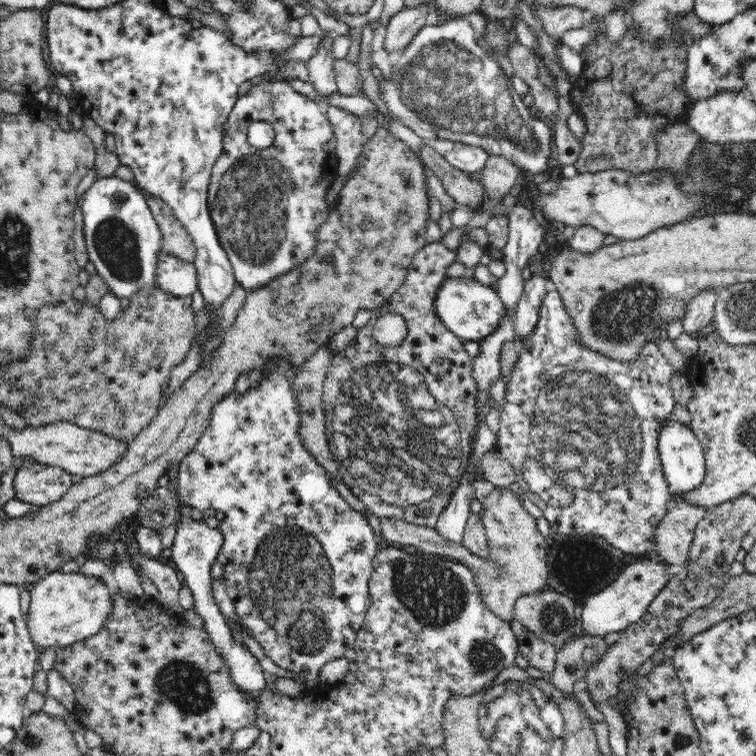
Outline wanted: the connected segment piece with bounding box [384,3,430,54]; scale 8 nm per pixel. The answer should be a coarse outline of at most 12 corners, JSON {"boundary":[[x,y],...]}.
{"boundary":[[430,5],[404,7],[390,18],[388,54],[405,48],[428,23]]}

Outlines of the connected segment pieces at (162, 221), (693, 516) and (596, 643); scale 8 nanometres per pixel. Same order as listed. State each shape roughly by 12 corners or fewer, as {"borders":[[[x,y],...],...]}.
{"borders":[[[144,195],[161,231],[165,253],[194,262],[193,239],[170,205]],[[676,501],[655,530],[654,556],[686,564],[708,509]],[[602,636],[563,646],[550,681],[572,695],[588,667],[607,653]]]}

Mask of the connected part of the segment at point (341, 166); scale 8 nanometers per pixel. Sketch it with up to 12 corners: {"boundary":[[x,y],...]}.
{"boundary":[[323,106],[336,137],[336,173],[356,172],[366,136],[359,116]]}

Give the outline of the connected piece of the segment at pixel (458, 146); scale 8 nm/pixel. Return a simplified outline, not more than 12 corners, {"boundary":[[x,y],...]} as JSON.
{"boundary":[[448,139],[425,140],[452,166],[480,172],[489,153]]}

